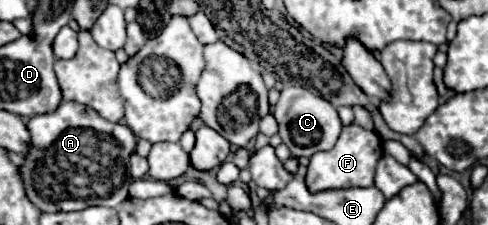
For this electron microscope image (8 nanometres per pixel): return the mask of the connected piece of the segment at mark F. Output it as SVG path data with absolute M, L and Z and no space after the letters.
M346 125L340 133L338 143L330 151L318 151L312 155L306 175L310 191L324 189L348 189L348 187L370 187L374 185L376 161L382 157L382 139L374 131L366 131L360 125Z

